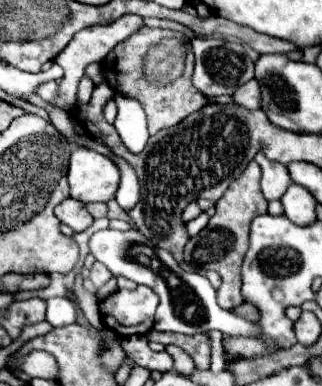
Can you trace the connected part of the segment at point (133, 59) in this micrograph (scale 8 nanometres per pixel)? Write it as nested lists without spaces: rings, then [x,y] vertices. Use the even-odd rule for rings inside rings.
[[[144,25],[136,33],[132,33],[126,41],[116,45],[114,51],[102,61],[102,73],[104,73],[106,83],[114,91],[118,91],[120,95],[126,95],[126,97],[132,97],[132,99],[140,101],[140,105],[142,105],[142,109],[146,111],[146,117],[148,117],[148,131],[150,131],[150,135],[156,135],[160,129],[174,127],[176,123],[184,121],[188,115],[200,111],[208,103],[208,99],[192,85],[192,71],[186,71],[180,79],[176,79],[174,83],[164,85],[164,87],[152,85],[150,81],[144,79],[144,73],[142,73],[144,55],[146,55],[150,45],[156,45],[164,37],[172,37],[172,31],[152,29],[152,27]]]

